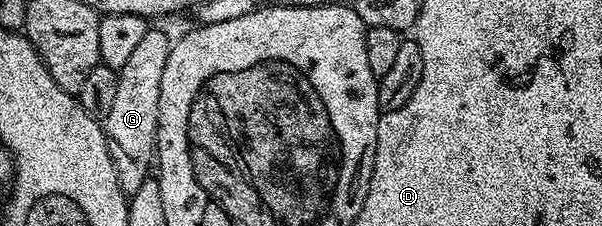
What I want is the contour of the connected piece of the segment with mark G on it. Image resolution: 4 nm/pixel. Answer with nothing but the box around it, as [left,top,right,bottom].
[102,28,173,195]

